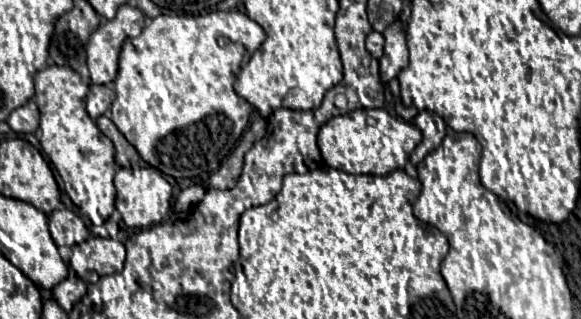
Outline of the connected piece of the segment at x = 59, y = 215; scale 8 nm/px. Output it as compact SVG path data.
M66 208L54 210L52 216L48 218L48 224L56 246L76 246L80 236L82 240L88 238L88 230L84 222L72 210L66 210Z

